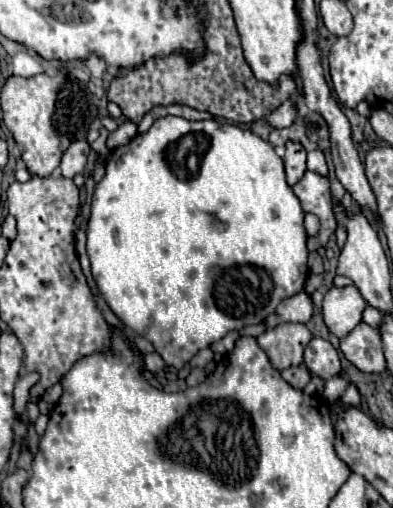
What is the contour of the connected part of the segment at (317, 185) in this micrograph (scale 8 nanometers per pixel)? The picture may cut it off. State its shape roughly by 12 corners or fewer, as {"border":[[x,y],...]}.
{"border":[[307,172],[293,192],[321,220],[307,250],[321,250],[335,234],[331,182]]}

